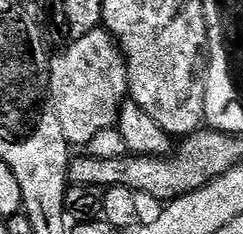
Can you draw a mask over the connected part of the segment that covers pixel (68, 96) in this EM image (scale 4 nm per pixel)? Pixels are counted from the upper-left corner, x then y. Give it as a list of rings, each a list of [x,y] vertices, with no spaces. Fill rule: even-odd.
[[[97,29],[75,36],[65,51],[51,56],[48,64],[50,111],[54,121],[62,125],[62,133],[69,145],[87,145],[102,129],[113,126],[120,118],[120,109],[126,102],[128,64],[120,53],[115,39],[107,30]]]

